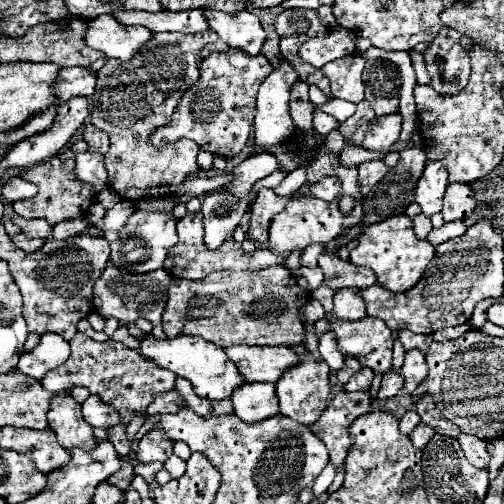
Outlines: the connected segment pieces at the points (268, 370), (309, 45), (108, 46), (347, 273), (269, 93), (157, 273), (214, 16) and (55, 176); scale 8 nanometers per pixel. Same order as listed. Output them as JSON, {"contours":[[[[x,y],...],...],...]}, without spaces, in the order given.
{"contours":[[[[235,344],[225,348],[225,354],[237,364],[245,382],[277,382],[279,376],[299,360],[289,346]]],[[[343,28],[331,30],[331,34],[321,36],[321,38],[311,38],[307,40],[299,54],[305,62],[313,64],[315,68],[321,68],[327,62],[333,62],[337,58],[353,54],[353,32],[345,32]]],[[[101,14],[87,22],[85,44],[101,50],[107,58],[131,60],[135,52],[151,38],[151,32],[143,26],[125,26],[113,20],[109,14]]],[[[321,254],[319,266],[325,272],[325,286],[329,286],[333,290],[347,288],[347,286],[369,288],[375,284],[373,270],[355,266],[349,260],[341,260],[337,254]]],[[[283,60],[271,76],[259,88],[257,94],[257,116],[255,116],[255,146],[269,148],[285,142],[295,126],[289,114],[289,90],[297,82],[297,74]]],[[[111,260],[105,266],[105,272],[99,276],[93,286],[93,304],[101,316],[111,316],[119,322],[135,322],[137,318],[147,318],[153,326],[161,324],[161,314],[167,304],[167,288],[171,276],[165,270],[153,270],[147,274],[131,274],[117,268]]],[[[205,12],[209,20],[209,28],[219,34],[231,48],[241,48],[251,56],[261,54],[261,46],[265,44],[265,30],[255,14],[245,12]]],[[[57,156],[41,162],[41,164],[35,164],[23,172],[19,172],[21,178],[37,184],[39,192],[29,198],[29,200],[17,200],[13,202],[13,210],[23,216],[23,218],[45,218],[51,226],[55,226],[57,222],[63,222],[63,220],[71,220],[71,218],[79,218],[79,216],[85,216],[89,212],[89,206],[95,204],[97,200],[97,194],[93,192],[93,186],[91,184],[85,184],[81,180],[77,180],[73,176],[73,168],[75,168],[75,160],[69,158],[65,162],[61,162]]]]}

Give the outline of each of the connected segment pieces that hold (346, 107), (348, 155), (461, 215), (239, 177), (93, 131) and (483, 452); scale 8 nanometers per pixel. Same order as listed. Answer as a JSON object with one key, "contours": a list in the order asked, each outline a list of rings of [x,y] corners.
{"contours":[[[[331,98],[331,102],[327,102],[327,104],[319,106],[319,110],[323,110],[323,112],[331,114],[337,122],[343,122],[343,120],[347,120],[349,116],[353,116],[353,112],[355,112],[355,104],[345,102],[345,100]]],[[[345,144],[345,148],[339,154],[341,164],[351,164],[351,166],[359,166],[365,160],[375,160],[375,158],[383,160],[385,156],[387,156],[387,152],[373,152],[363,146],[357,146],[357,144]]],[[[451,184],[445,192],[441,214],[443,214],[445,222],[465,220],[473,214],[473,210],[477,206],[479,206],[479,202],[473,198],[473,190],[469,184]]],[[[261,152],[257,156],[249,156],[245,162],[241,162],[239,166],[235,166],[235,180],[233,184],[229,184],[225,190],[233,192],[233,196],[241,198],[245,194],[251,192],[253,184],[261,178],[265,178],[267,174],[277,170],[277,158],[269,152]]],[[[85,124],[83,128],[83,140],[88,144],[88,151],[96,150],[105,154],[110,146],[109,136],[103,134],[99,128],[93,124]]],[[[459,434],[457,436],[465,458],[477,466],[477,468],[487,468],[489,466],[489,452],[487,452],[487,442],[477,438],[475,434]]]]}

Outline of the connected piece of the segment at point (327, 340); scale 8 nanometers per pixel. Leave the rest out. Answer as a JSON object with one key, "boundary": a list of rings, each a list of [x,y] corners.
{"boundary":[[[333,330],[325,332],[325,334],[319,338],[319,352],[321,352],[323,360],[331,366],[331,370],[341,370],[341,368],[343,368],[345,356],[339,352],[339,346],[337,346],[337,340],[335,340]]]}

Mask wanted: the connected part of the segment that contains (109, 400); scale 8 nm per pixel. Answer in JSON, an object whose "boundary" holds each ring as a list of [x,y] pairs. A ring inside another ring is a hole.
{"boundary":[[[77,332],[77,336],[69,344],[71,344],[69,360],[63,366],[53,368],[43,376],[43,380],[41,380],[43,388],[49,392],[63,392],[63,390],[71,390],[75,386],[83,386],[91,394],[97,394],[101,400],[105,400],[105,404],[117,408],[117,414],[121,416],[121,424],[117,424],[117,428],[109,428],[107,434],[109,434],[109,440],[115,444],[115,450],[121,456],[129,456],[131,442],[129,442],[127,430],[125,430],[127,424],[133,420],[135,414],[145,416],[145,408],[153,402],[155,394],[171,392],[175,388],[177,376],[173,376],[173,372],[163,370],[163,368],[155,366],[153,362],[141,358],[137,352],[133,352],[131,348],[127,348],[115,340],[95,342],[89,336]]]}

